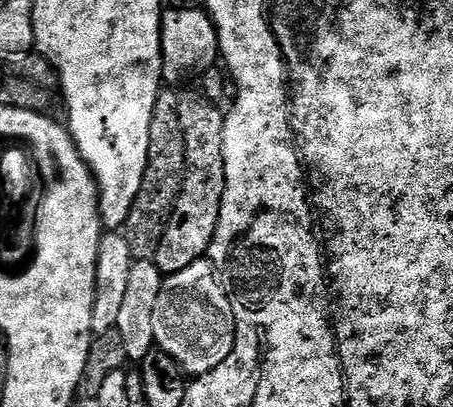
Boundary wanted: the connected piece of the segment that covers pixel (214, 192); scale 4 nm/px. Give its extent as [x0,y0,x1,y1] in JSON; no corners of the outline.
[151,92,225,276]

